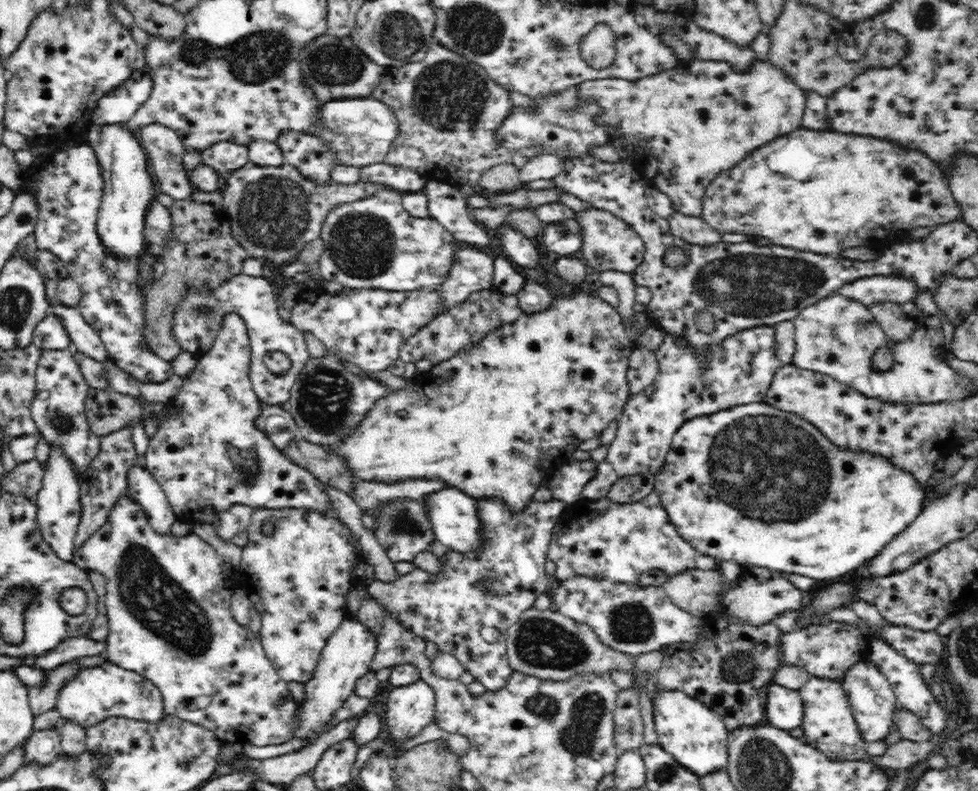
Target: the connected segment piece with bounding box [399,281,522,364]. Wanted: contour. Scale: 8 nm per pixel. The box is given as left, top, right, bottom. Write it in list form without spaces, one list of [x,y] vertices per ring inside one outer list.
[[[494,281],[480,290],[471,292],[464,302],[454,306],[430,322],[430,326],[420,328],[418,332],[411,334],[399,348],[399,360],[404,363],[414,363],[420,358],[428,358],[434,363],[442,362],[458,350],[462,345],[467,345],[474,339],[479,339],[485,332],[500,326],[503,322],[511,321],[522,311],[517,303],[517,293],[506,293],[500,290]]]

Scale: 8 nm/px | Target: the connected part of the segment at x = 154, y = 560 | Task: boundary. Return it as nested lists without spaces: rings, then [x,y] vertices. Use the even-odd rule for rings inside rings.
[[[126,486],[126,492],[114,502],[112,510],[108,512],[107,521],[78,550],[72,552],[70,559],[90,573],[99,574],[105,580],[106,608],[108,623],[110,623],[110,636],[106,640],[108,644],[107,660],[122,666],[122,668],[142,673],[156,683],[156,686],[162,691],[167,714],[198,723],[214,732],[218,740],[226,739],[226,742],[241,744],[246,742],[258,746],[268,746],[269,744],[282,744],[289,740],[289,724],[295,711],[296,700],[287,689],[287,681],[280,678],[275,666],[265,653],[261,639],[254,631],[248,630],[246,626],[234,618],[231,609],[232,582],[234,582],[230,578],[231,571],[224,557],[218,553],[218,549],[211,542],[194,532],[183,537],[156,534],[150,526],[142,504],[131,492],[128,492]]]

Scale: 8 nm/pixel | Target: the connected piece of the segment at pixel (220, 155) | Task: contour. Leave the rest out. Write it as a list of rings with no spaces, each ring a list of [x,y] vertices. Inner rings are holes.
[[[229,140],[212,143],[202,152],[203,162],[214,166],[218,172],[231,172],[249,162],[247,145]]]

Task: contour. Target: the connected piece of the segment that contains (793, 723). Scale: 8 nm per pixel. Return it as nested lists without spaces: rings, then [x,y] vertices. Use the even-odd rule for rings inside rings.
[[[774,683],[768,690],[766,711],[766,723],[780,730],[794,730],[804,724],[804,701],[797,690]]]

